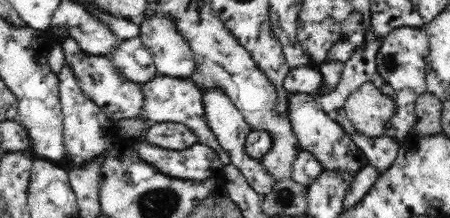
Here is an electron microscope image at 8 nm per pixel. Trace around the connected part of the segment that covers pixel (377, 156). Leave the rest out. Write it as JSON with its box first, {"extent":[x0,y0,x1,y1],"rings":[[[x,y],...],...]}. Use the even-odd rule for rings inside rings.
{"extent":[332,108,400,174],"rings":[[[340,108],[336,113],[332,114],[334,119],[353,137],[355,145],[363,151],[363,155],[367,156],[368,164],[373,165],[375,170],[383,174],[385,170],[389,170],[393,166],[393,162],[397,160],[400,148],[399,141],[387,135],[379,136],[377,138],[369,138],[363,136],[360,132],[356,132],[347,118],[347,111]]]}

